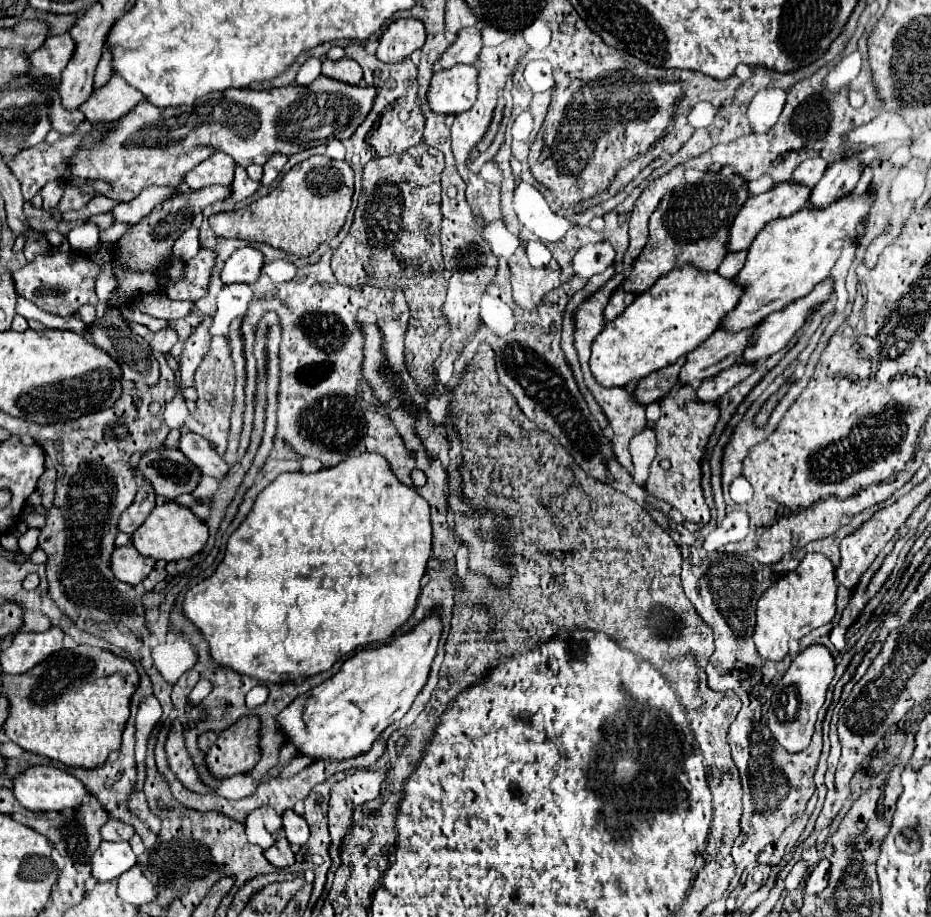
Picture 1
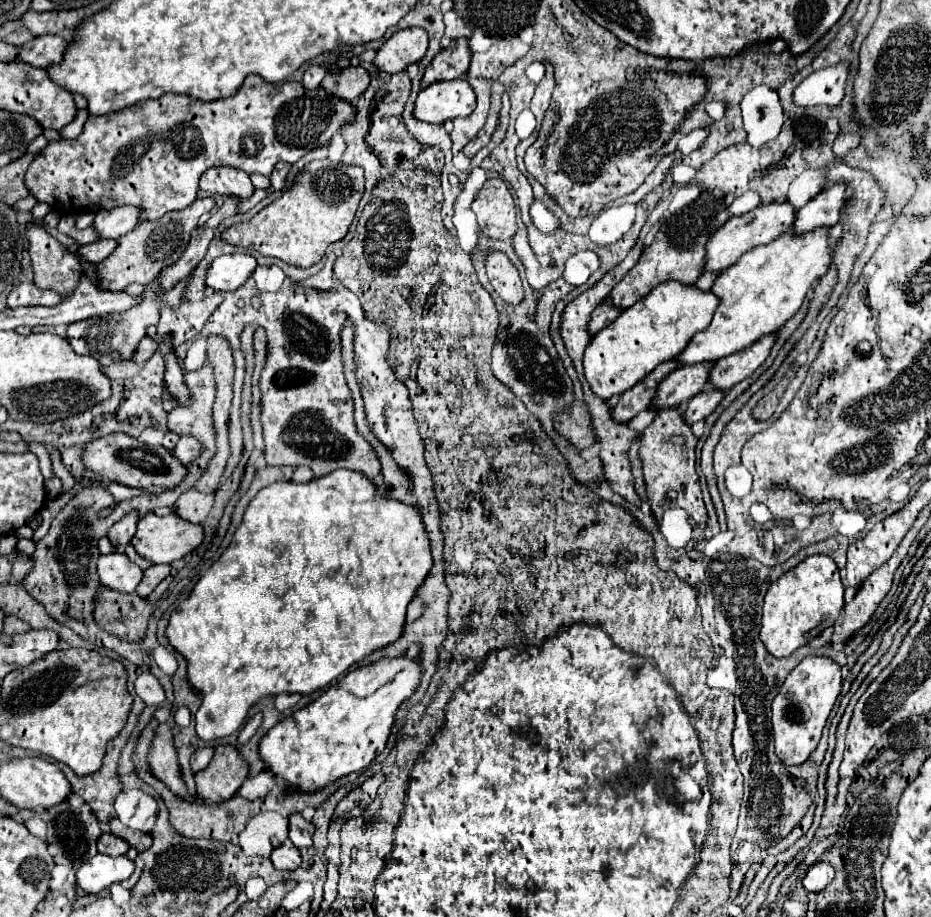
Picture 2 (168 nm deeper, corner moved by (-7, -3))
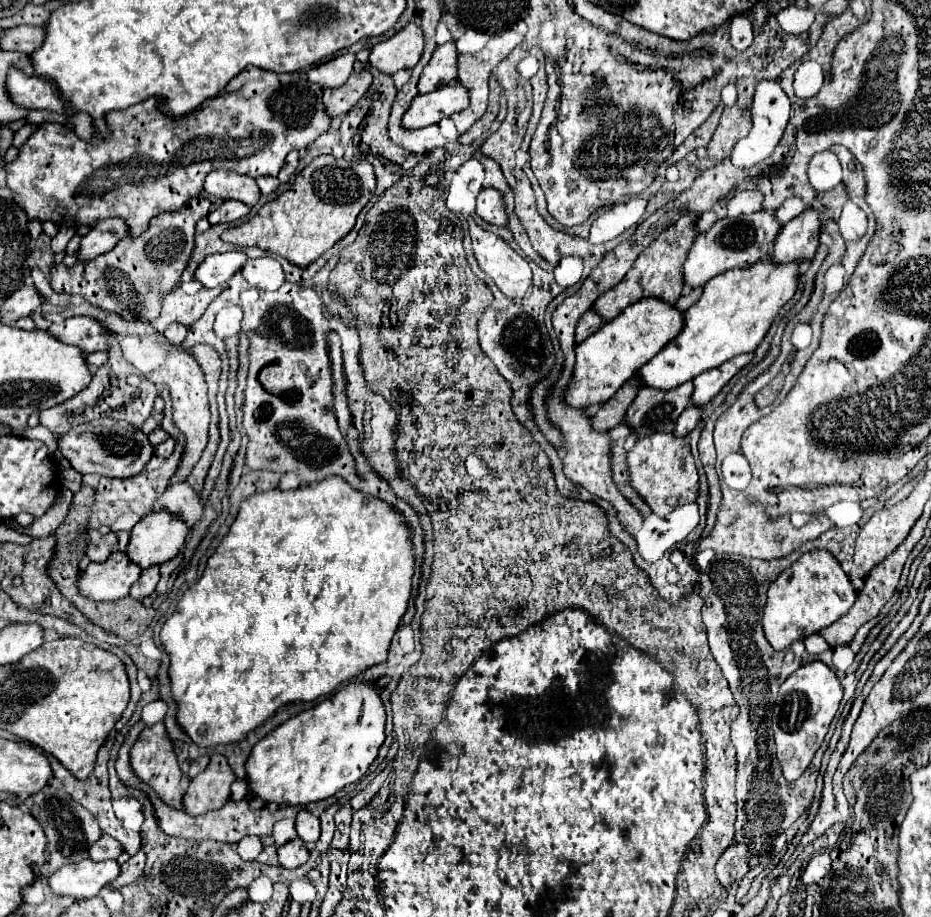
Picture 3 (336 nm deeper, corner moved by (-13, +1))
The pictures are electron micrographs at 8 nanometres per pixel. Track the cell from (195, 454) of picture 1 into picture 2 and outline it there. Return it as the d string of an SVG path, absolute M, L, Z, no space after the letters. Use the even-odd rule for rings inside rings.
M182 436L182 438L178 440L176 448L174 448L174 456L178 456L178 460L180 460L182 464L190 466L190 464L194 464L194 462L200 458L202 450L204 450L204 448L202 448L202 444L200 444L198 438L194 438L194 436Z

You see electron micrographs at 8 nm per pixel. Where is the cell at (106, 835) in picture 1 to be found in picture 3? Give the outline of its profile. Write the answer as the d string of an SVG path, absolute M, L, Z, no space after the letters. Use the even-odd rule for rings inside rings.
M102 836L92 848L90 848L90 860L116 860L122 854L122 846L118 844L118 840L110 838L110 836Z

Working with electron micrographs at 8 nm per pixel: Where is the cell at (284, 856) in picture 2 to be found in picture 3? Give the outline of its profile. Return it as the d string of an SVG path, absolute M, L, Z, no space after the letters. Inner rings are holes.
M294 838L288 844L278 848L278 860L280 860L282 868L290 868L290 870L298 868L298 866L306 864L308 856L310 856L308 848L306 848L306 844L300 838Z

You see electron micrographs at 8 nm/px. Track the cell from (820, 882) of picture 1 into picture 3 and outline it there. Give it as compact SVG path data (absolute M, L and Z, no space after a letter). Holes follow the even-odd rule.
M818 852L812 856L812 860L808 862L804 874L802 874L802 882L808 884L816 884L820 882L826 874L830 872L830 854L828 852Z

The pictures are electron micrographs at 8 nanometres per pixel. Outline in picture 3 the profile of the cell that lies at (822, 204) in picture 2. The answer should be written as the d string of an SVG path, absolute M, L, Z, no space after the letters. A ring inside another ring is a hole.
M804 210L800 216L784 224L782 232L778 232L778 240L774 240L770 256L772 264L810 260L818 248L820 226L820 214L816 210Z

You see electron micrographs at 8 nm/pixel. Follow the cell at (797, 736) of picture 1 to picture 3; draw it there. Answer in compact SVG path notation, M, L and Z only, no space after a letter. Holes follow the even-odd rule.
M808 662L798 668L792 676L788 676L776 698L776 706L772 712L772 732L776 742L776 758L782 770L782 776L788 782L796 782L802 772L808 768L816 750L820 748L828 726L840 706L842 686L838 676L824 662Z

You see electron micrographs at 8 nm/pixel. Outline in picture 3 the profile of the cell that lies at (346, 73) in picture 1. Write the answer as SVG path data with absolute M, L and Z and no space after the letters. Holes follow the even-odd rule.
M368 70L354 72L350 78L338 86L338 88L324 88L324 106L328 116L336 118L340 114L346 114L370 88L372 84L372 74Z

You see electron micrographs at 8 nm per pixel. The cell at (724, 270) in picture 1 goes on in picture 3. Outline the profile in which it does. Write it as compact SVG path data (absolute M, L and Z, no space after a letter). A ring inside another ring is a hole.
M702 288L692 290L688 296L680 296L672 306L674 306L674 308L678 308L678 310L686 310L686 308L690 308L690 306L700 298L700 294L702 294Z

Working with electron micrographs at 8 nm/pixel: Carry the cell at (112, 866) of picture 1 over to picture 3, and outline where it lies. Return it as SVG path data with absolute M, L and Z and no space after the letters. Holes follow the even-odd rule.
M82 860L58 868L50 878L48 886L56 896L72 896L74 900L94 898L106 884L120 874L116 860Z

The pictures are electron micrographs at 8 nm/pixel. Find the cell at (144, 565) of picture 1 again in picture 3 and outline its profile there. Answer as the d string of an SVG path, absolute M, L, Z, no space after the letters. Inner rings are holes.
M114 552L106 562L90 562L78 572L76 588L82 596L94 602L114 602L126 598L130 586L140 576L138 564L132 564L124 552Z

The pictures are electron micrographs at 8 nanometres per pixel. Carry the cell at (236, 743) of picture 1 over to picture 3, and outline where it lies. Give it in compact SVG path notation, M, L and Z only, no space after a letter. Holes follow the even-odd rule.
M214 754L202 774L190 780L190 786L182 798L188 814L204 814L222 808L230 798L230 784L236 780L224 756Z

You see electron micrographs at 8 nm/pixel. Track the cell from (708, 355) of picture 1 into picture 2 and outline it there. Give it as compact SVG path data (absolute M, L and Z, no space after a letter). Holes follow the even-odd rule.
M698 364L696 368L678 368L660 382L658 394L652 404L658 410L664 410L690 400L708 384L708 368L712 368L712 364Z

